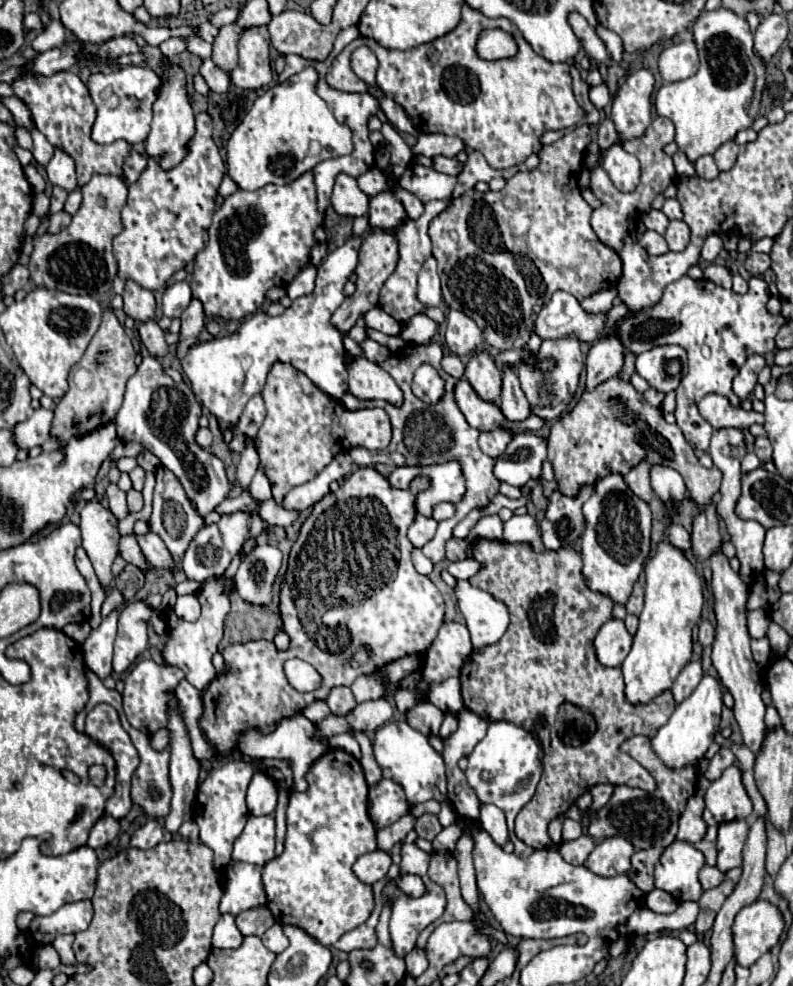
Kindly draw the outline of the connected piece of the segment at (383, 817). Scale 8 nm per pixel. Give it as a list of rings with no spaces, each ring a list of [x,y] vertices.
[[[382,779],[374,789],[370,789],[370,817],[376,829],[398,821],[410,811],[406,795],[400,785],[390,779]]]

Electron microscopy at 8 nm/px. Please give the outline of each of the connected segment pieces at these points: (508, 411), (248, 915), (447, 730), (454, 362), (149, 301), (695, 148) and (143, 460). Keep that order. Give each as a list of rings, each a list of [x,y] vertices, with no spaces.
[[[504,367],[500,409],[502,409],[504,417],[510,421],[522,421],[530,415],[530,407],[528,407],[528,401],[520,389],[520,381],[518,381],[514,367],[512,367],[512,371],[508,371],[508,367]]]
[[[254,907],[254,909],[248,909],[244,913],[240,913],[236,917],[236,925],[238,929],[242,931],[242,935],[256,935],[256,937],[262,937],[266,933],[268,927],[274,925],[274,917],[272,913],[268,911],[268,907]]]
[[[446,715],[446,717],[444,717],[444,723],[442,723],[442,727],[440,727],[438,737],[440,737],[440,739],[446,739],[448,735],[452,735],[452,731],[456,731],[456,727],[458,727],[458,719],[456,719],[454,715]]]
[[[446,357],[446,365],[444,365],[444,371],[450,373],[452,377],[462,377],[464,375],[464,363],[460,361],[460,357]]]
[[[132,279],[126,281],[126,291],[122,297],[124,297],[124,313],[134,321],[146,321],[154,317],[156,309],[154,295],[148,289],[140,287],[138,283],[132,283]]]
[[[718,7],[714,11],[704,11],[692,25],[692,39],[700,53],[700,69],[696,75],[688,77],[686,81],[666,83],[658,89],[654,97],[654,105],[658,115],[672,119],[676,125],[676,143],[682,153],[694,163],[698,157],[706,153],[714,153],[722,143],[736,137],[738,131],[748,129],[754,123],[754,115],[750,113],[750,105],[754,101],[756,89],[756,69],[752,63],[754,55],[754,35],[746,23],[746,19],[730,9]]]
[[[144,451],[138,455],[138,465],[144,469],[144,471],[156,471],[160,467],[160,459],[150,453],[150,451]]]

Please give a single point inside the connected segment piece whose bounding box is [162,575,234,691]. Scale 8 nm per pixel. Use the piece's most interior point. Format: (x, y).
(198, 641)

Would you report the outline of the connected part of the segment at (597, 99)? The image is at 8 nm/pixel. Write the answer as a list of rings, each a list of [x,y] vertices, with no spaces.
[[[606,83],[596,85],[596,87],[590,87],[590,101],[594,103],[594,107],[596,107],[596,109],[604,109],[604,107],[612,101],[610,91],[608,91]]]

